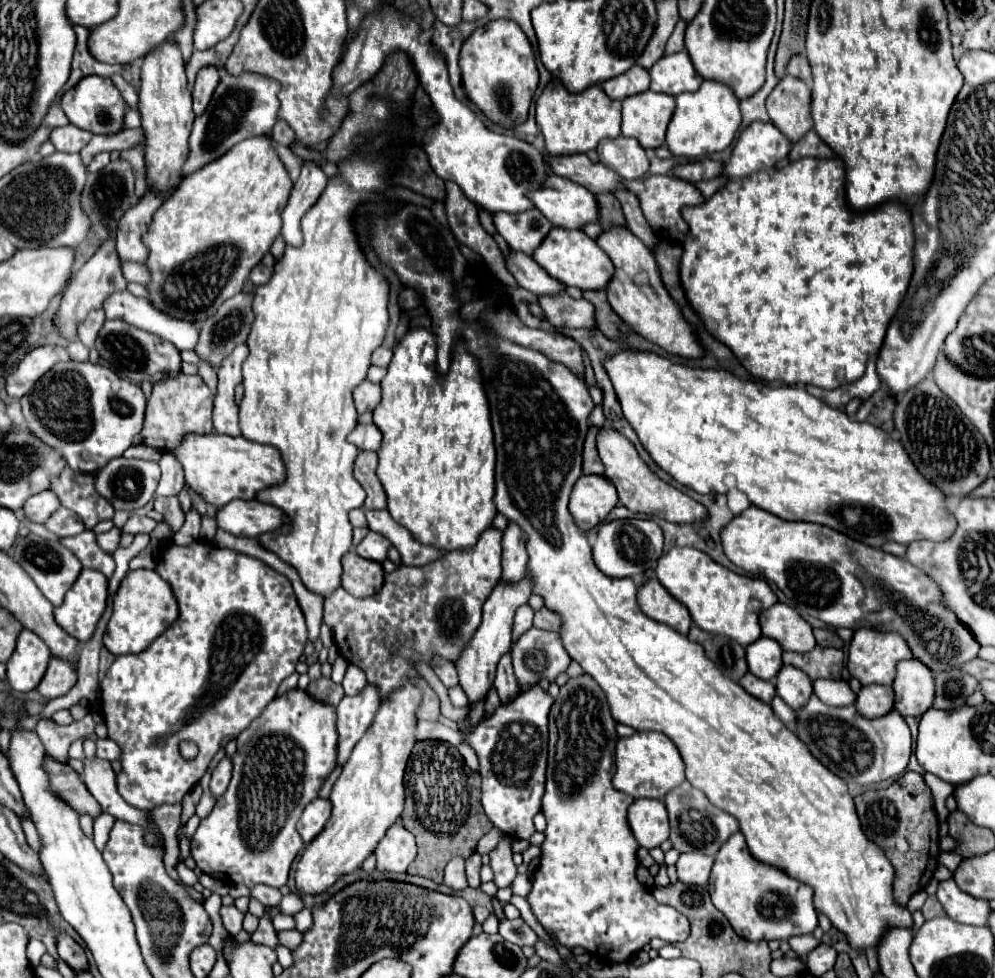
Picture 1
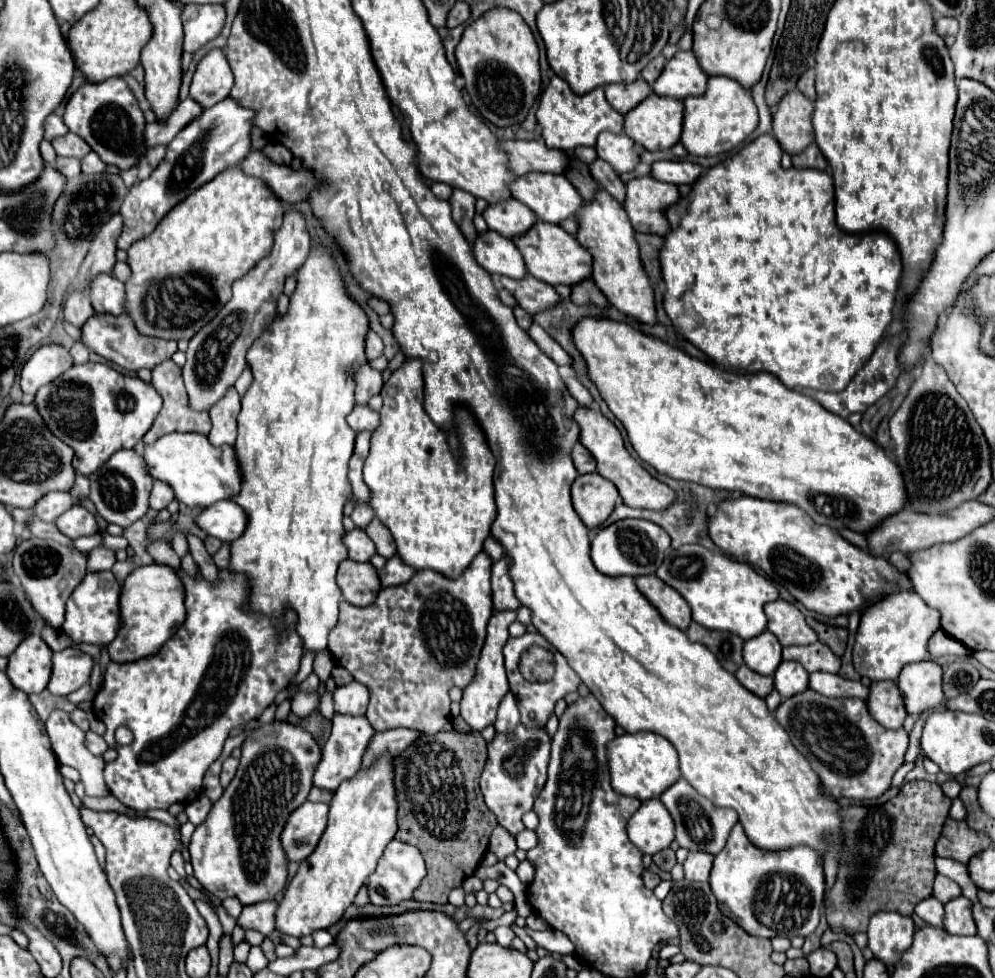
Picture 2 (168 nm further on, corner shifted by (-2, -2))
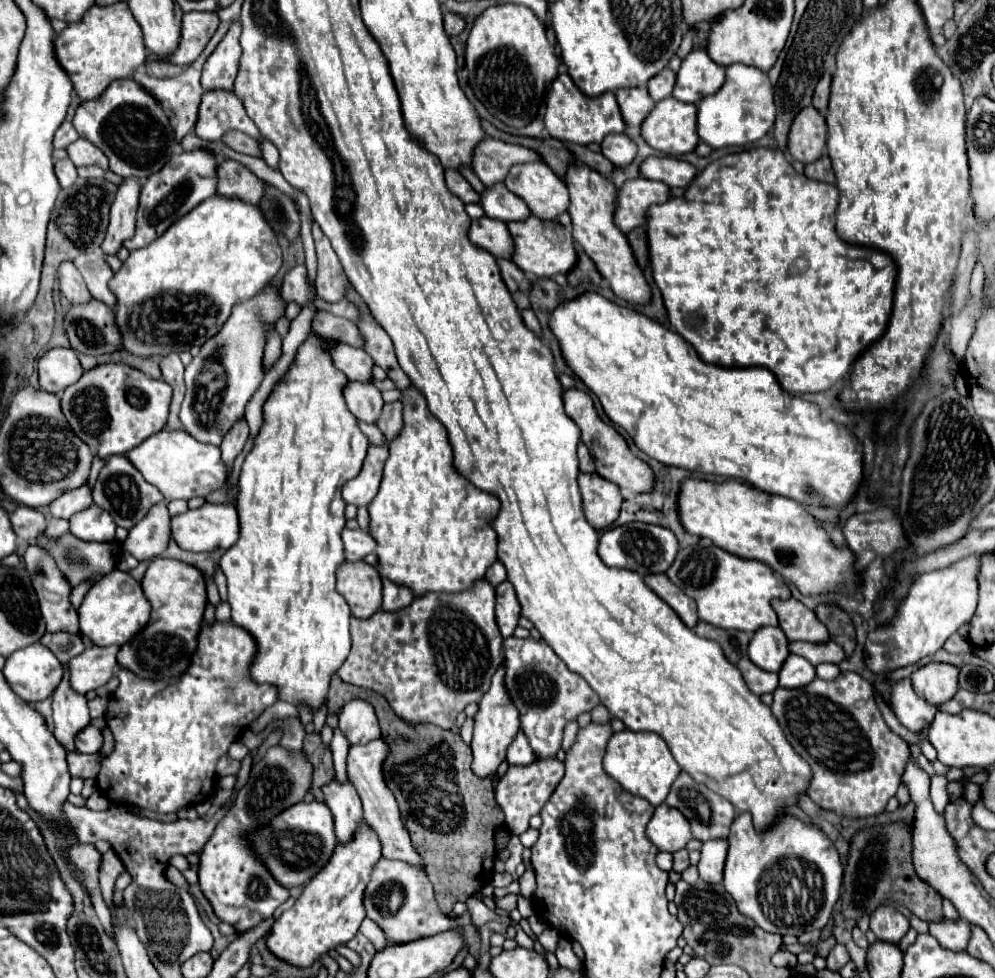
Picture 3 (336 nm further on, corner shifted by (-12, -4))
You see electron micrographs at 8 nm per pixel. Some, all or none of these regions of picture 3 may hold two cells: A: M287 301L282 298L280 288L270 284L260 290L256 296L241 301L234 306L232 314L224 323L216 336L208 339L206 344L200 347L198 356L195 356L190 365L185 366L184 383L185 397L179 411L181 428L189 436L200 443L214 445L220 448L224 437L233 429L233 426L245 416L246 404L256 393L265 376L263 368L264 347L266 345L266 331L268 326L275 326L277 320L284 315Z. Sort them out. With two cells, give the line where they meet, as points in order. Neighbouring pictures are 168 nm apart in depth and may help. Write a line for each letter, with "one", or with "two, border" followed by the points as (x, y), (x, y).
A: one

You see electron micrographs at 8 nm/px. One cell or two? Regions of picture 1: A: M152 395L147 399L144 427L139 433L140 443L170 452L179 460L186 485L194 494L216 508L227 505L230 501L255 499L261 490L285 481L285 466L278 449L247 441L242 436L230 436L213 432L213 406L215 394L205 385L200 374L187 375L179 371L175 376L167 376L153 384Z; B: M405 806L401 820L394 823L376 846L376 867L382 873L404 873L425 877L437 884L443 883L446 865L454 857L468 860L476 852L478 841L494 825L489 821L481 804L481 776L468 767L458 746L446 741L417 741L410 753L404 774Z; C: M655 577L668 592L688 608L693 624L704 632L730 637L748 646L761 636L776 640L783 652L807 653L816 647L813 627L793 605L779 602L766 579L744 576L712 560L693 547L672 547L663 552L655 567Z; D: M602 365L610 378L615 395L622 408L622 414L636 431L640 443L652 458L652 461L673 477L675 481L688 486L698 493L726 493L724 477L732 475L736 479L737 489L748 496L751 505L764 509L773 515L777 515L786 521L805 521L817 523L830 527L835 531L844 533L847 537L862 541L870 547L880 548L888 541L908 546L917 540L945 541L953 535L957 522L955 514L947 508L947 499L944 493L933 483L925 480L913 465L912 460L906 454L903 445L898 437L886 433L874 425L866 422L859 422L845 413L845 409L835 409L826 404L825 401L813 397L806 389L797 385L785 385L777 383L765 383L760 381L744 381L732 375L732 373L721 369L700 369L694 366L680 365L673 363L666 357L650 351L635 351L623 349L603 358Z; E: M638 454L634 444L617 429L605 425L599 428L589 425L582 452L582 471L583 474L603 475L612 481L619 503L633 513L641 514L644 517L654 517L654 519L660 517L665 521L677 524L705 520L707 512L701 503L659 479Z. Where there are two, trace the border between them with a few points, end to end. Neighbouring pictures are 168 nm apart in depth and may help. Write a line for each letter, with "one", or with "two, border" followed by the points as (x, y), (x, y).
A: two, border (212, 432), (202, 434), (188, 432), (179, 441), (179, 444), (169, 451)
B: two, border (401, 820), (401, 823), (413, 835), (416, 844), (415, 858), (407, 870)
C: two, border (778, 602), (776, 601), (768, 606), (758, 616), (762, 635)
D: one
E: two, border (599, 428), (595, 435), (595, 447), (602, 463), (603, 474)

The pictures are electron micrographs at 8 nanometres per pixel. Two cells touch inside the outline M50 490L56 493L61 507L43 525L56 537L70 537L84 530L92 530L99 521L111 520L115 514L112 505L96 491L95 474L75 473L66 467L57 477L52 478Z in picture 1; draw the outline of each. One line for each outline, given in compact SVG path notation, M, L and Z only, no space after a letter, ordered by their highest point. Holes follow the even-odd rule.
M69 467L52 478L50 490L56 493L61 506L71 509L92 530L99 521L111 520L115 511L95 488L95 474L75 473Z
M64 506L59 507L43 525L59 538L79 535L86 530L86 526L80 517Z

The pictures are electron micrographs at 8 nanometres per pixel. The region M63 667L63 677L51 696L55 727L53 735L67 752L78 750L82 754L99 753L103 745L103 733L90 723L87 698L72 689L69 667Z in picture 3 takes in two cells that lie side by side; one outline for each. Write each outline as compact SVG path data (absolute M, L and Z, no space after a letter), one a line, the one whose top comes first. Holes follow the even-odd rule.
M63 665L64 673L60 683L52 692L53 735L59 739L67 752L77 751L75 739L81 729L90 722L88 701L84 694L72 689L69 681L69 667Z
M90 723L87 727L81 729L80 733L76 736L75 747L82 754L99 753L103 745L102 734L98 727Z

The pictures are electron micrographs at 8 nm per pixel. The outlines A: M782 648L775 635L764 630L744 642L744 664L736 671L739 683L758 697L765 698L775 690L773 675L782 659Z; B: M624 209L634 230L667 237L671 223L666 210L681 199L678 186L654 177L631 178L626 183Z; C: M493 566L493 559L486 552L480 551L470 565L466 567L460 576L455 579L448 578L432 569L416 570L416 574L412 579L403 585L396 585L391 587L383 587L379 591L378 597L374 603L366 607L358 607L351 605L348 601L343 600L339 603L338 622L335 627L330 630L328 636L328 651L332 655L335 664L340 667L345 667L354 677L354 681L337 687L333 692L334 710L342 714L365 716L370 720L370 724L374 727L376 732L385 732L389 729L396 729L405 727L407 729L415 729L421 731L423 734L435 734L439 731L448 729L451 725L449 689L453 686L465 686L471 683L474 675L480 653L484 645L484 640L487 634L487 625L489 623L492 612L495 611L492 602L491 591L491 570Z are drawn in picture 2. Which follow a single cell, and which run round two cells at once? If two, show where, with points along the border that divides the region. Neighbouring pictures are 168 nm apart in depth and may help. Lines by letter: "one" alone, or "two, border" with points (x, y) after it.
A: two, border (744, 664), (755, 672), (772, 676)
B: one
C: two, border (354, 680), (361, 682), (368, 690), (369, 698), (365, 715)

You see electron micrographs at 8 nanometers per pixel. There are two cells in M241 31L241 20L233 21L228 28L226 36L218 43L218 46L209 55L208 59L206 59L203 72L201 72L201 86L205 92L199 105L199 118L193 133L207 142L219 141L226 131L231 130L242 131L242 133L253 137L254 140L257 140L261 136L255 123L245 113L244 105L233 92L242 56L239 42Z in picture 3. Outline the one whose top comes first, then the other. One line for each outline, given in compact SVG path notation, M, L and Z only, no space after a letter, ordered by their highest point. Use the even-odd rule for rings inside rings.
M241 20L233 21L226 36L206 59L203 72L201 72L201 86L205 91L213 89L233 90L242 56L239 42L241 31Z
M233 90L205 91L199 105L199 118L193 133L207 142L215 142L219 141L226 131L231 130L242 131L254 140L261 136Z

